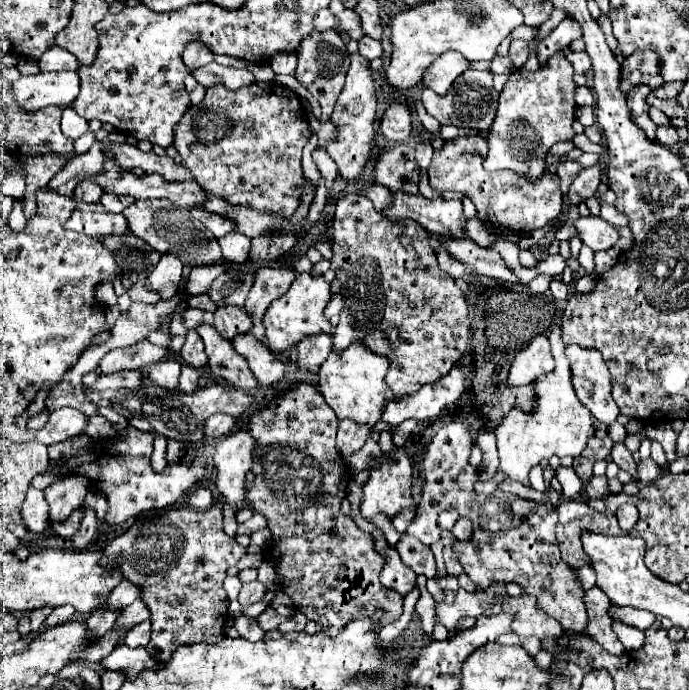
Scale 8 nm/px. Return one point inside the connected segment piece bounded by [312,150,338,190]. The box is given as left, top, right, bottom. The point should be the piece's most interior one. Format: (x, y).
(325, 164)

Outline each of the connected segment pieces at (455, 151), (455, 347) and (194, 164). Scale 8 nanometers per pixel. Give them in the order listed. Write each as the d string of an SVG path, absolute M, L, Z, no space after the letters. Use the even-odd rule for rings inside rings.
M458 136L446 140L440 150L434 150L428 178L434 190L460 190L476 206L478 220L488 226L510 228L510 232L532 232L546 226L562 210L562 192L560 178L544 174L540 182L530 184L522 174L508 170L486 172L482 168L482 158L486 156L486 142L480 136Z
M348 194L336 202L332 230L334 240L330 270L342 282L344 300L340 322L332 336L332 350L342 352L354 340L358 340L374 354L386 356L390 362L386 384L394 392L394 398L414 394L420 386L432 384L440 376L448 374L466 352L470 318L460 286L450 274L442 272L438 266L430 234L414 222L386 222L386 218L374 210L372 202L358 194Z
M254 82L240 88L236 94L220 98L216 102L218 112L210 112L206 104L194 106L192 112L176 124L174 148L182 156L182 164L190 170L194 180L212 196L218 196L234 206L248 206L264 212L272 218L290 218L300 204L302 186L302 150L310 140L312 132L308 126L308 114L296 92L280 86L278 82Z

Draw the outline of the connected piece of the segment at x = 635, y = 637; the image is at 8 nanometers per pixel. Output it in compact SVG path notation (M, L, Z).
M616 620L612 626L614 626L614 632L616 632L616 636L620 638L620 642L624 644L626 650L638 650L638 648L644 646L644 632L636 630L632 626L626 626L620 620Z

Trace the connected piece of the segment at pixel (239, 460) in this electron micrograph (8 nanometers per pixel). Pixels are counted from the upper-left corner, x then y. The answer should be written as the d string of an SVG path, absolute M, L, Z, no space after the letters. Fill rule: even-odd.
M248 430L230 432L216 444L214 466L218 470L216 486L224 500L236 510L244 506L246 494L246 472L252 466L252 450L256 440Z

